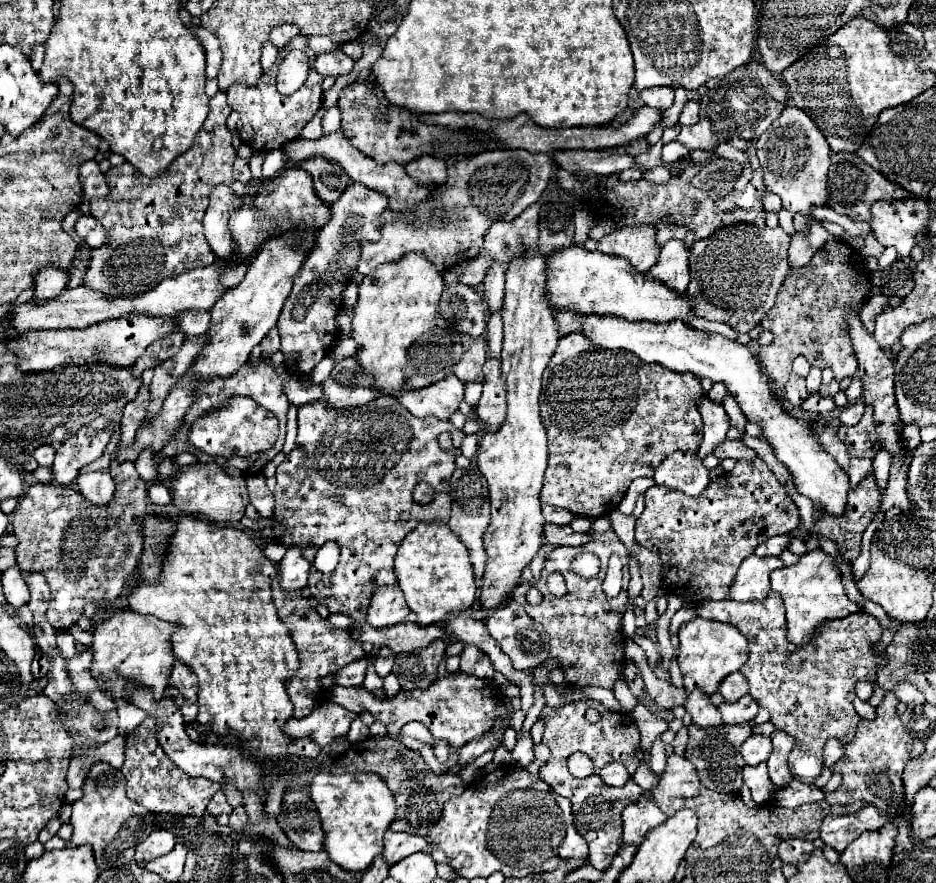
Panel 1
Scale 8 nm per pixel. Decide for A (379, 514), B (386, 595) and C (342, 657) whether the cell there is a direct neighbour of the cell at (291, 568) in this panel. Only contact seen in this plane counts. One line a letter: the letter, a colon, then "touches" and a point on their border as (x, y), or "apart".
A: touches (301, 551)
B: apart
C: touches (283, 587)

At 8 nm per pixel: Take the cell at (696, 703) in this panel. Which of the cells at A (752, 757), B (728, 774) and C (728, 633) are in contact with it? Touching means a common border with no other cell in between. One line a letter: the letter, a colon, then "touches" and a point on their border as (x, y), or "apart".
A: apart
B: touches (708, 727)
C: touches (700, 690)

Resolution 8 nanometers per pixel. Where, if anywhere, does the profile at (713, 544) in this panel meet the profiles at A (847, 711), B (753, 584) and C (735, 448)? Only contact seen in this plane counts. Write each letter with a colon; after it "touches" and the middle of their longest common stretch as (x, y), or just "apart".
A: touches (712, 599)
B: touches (736, 573)
C: touches (747, 460)

